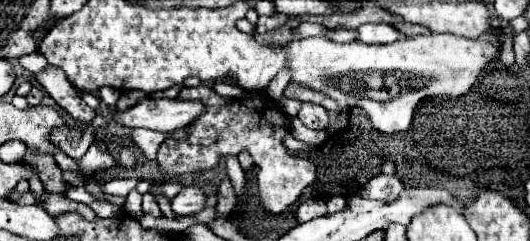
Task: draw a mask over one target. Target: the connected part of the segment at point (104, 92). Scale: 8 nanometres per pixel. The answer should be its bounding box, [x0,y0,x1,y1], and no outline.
[99,86,121,106]

